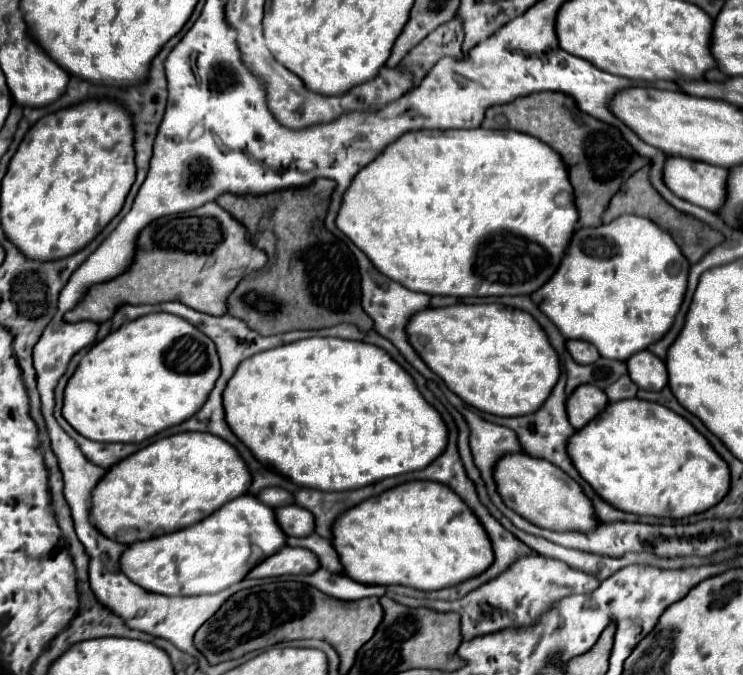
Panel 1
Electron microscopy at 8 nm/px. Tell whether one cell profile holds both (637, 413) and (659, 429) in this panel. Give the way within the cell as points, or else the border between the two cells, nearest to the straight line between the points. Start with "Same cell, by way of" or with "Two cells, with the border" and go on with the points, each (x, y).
Same cell, by way of (646, 427)

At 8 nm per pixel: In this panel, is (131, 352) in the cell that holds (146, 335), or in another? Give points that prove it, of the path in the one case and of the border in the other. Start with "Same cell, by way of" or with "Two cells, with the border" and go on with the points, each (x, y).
Same cell, by way of (137, 344)

